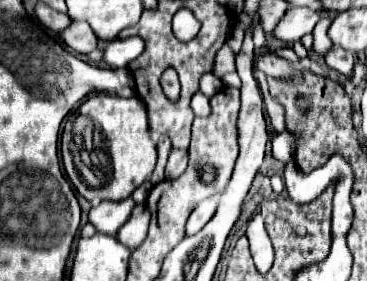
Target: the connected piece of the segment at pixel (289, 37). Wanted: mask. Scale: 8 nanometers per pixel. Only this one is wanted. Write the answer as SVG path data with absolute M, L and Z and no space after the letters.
M289 7L289 13L281 19L281 25L273 31L273 35L281 41L297 41L303 35L311 33L319 21L319 13L309 7Z

